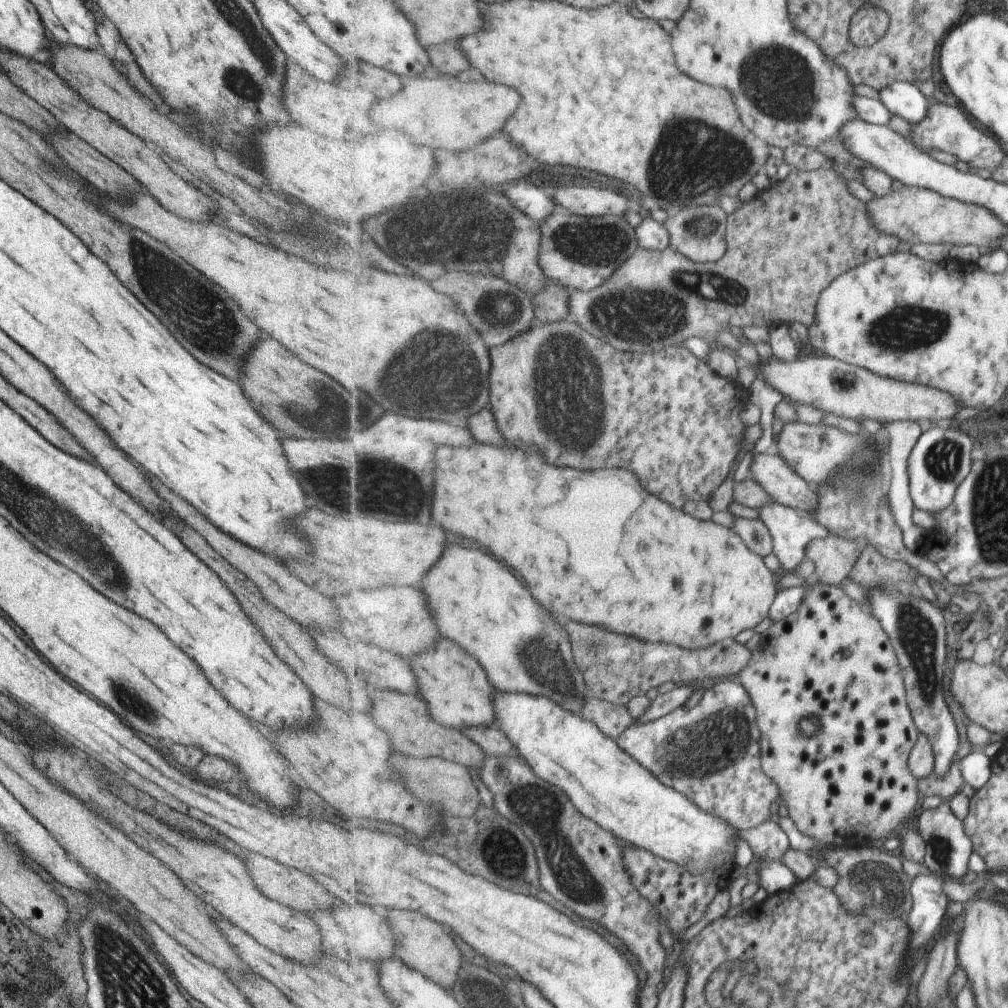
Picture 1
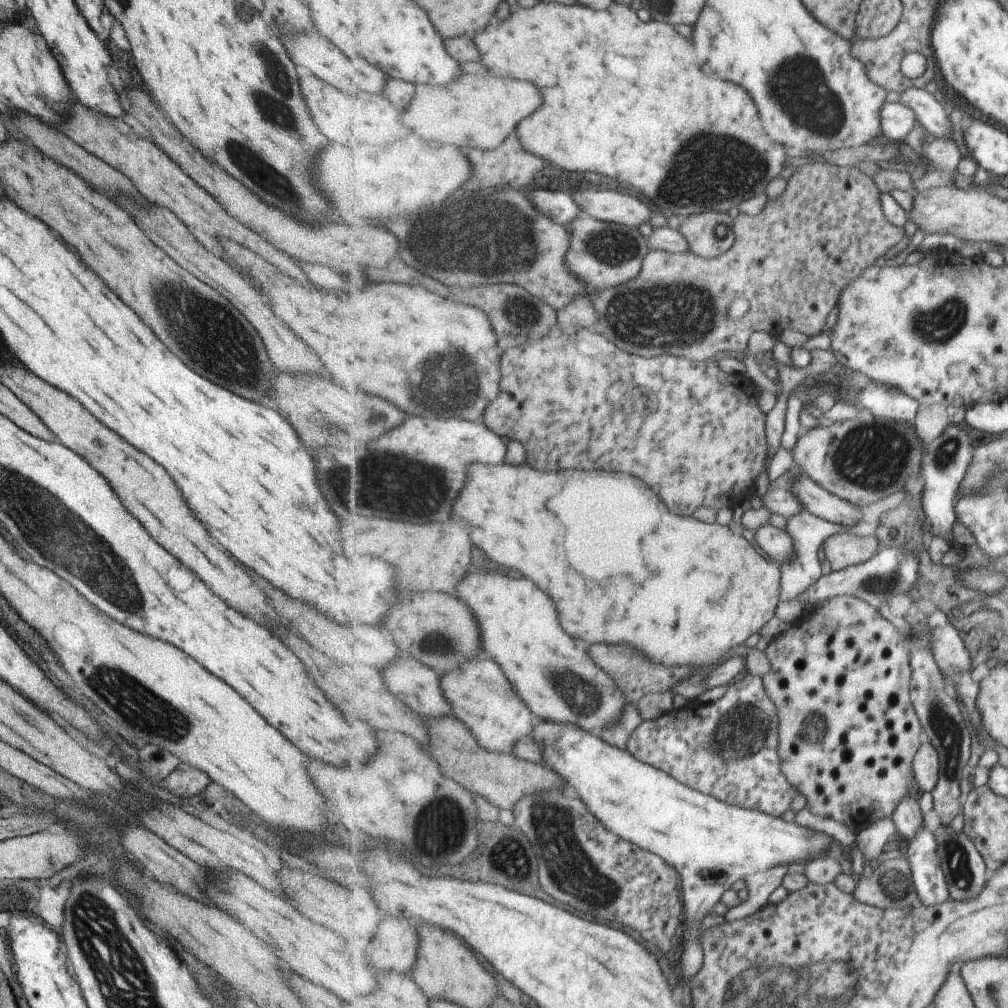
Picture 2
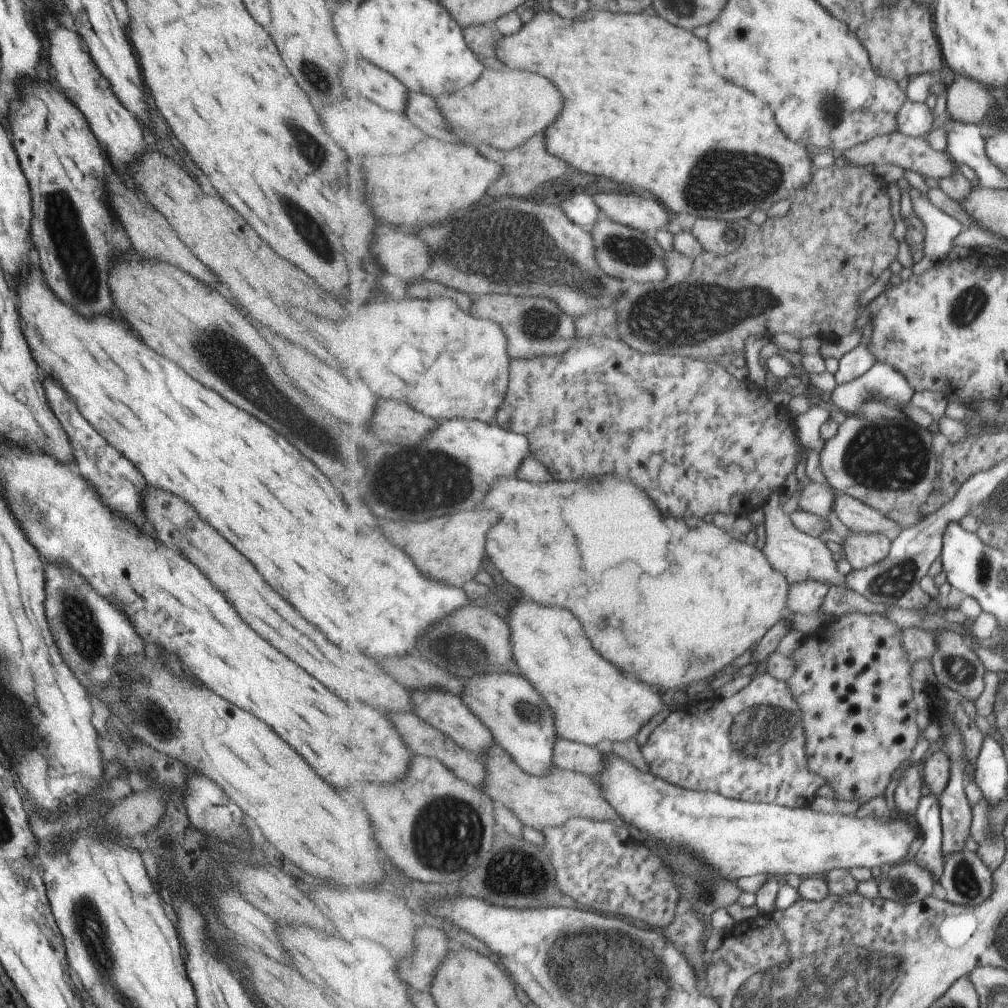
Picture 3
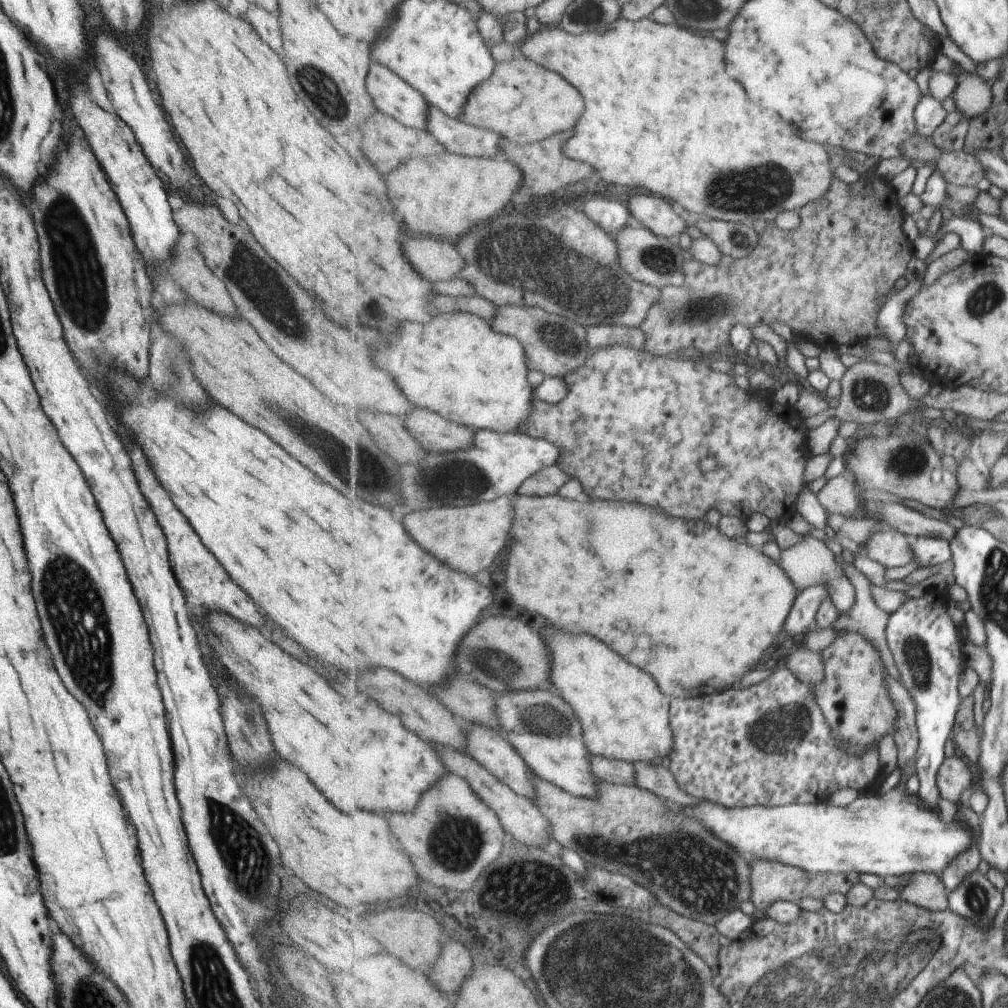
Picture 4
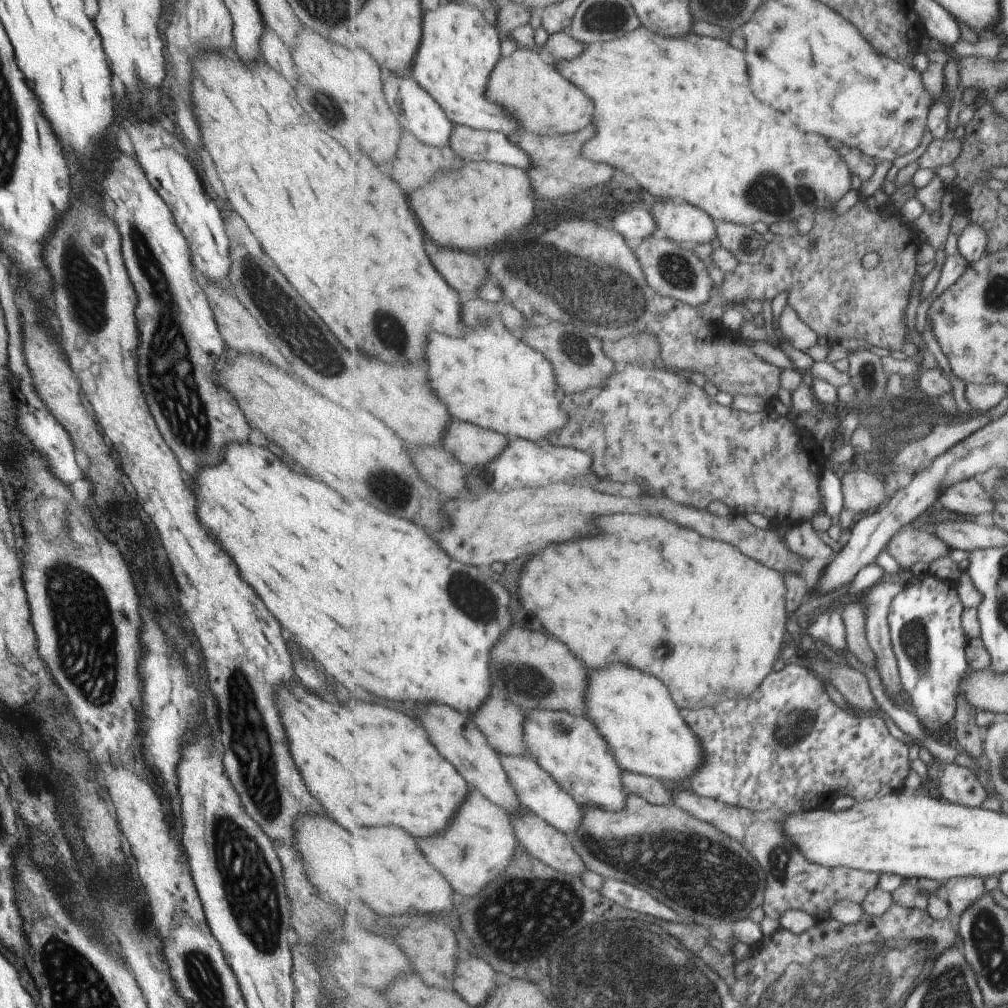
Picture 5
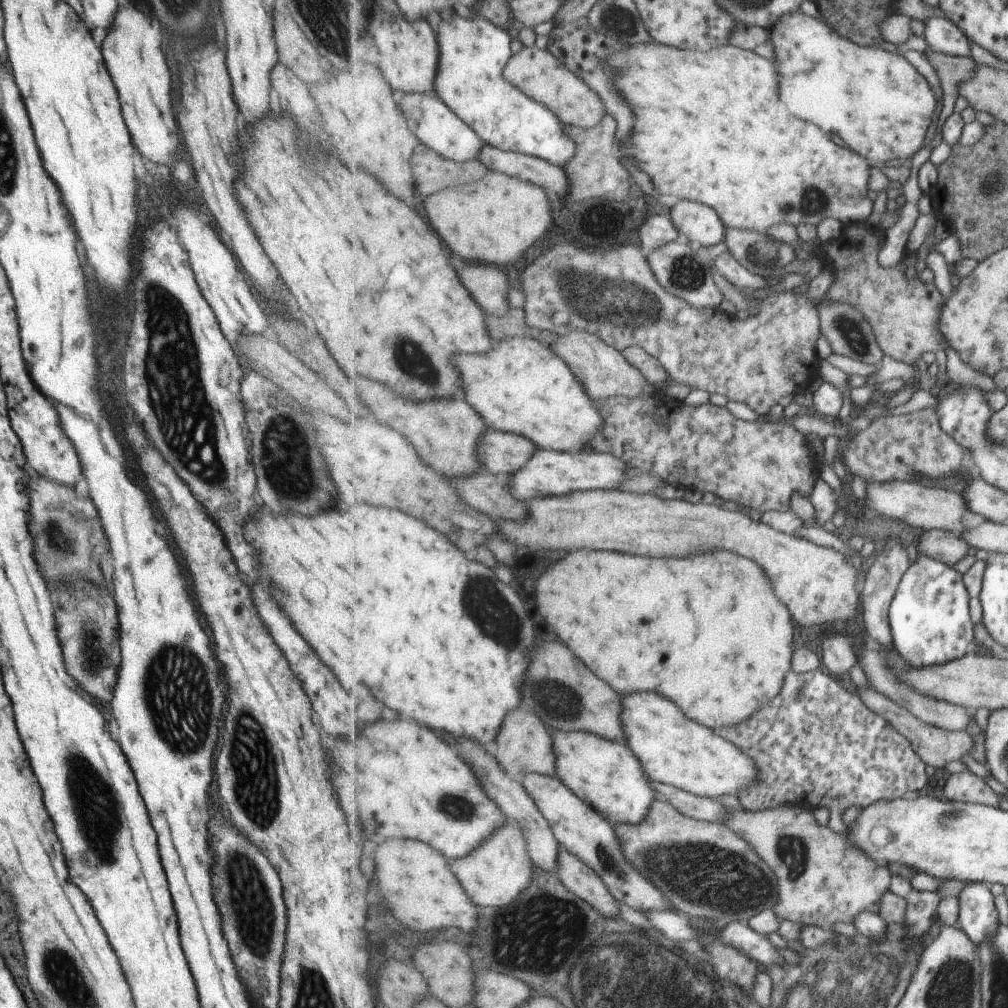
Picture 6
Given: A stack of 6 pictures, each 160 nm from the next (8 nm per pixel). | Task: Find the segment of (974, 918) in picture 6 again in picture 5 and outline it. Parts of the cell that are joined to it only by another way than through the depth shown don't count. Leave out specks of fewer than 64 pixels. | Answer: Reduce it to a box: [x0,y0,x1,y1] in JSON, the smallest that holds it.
[944,878,985,918]

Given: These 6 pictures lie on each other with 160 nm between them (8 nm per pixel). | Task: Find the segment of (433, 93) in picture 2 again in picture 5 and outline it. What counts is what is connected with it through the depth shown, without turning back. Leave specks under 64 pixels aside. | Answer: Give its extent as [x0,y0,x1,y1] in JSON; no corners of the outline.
[487,47,596,138]

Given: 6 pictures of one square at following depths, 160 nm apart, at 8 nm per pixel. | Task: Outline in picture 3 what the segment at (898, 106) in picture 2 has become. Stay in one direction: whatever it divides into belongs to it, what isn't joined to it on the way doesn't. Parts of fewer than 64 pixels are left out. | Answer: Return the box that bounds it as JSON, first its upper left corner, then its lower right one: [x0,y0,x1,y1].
[899,99,938,137]

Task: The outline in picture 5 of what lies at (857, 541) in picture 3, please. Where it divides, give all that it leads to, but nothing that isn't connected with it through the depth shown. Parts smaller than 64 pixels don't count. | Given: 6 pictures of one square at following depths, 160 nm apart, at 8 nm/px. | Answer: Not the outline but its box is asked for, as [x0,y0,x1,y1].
[888,526,951,569]

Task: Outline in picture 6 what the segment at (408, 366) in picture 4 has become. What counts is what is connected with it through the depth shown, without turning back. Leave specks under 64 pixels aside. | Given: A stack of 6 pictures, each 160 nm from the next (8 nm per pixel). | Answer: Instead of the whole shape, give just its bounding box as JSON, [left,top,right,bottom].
[453,334,605,454]

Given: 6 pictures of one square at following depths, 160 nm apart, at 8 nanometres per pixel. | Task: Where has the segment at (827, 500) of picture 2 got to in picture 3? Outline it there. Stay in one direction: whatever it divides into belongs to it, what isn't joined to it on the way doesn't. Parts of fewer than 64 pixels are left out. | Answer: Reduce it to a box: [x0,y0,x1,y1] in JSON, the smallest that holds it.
[833,493,902,540]

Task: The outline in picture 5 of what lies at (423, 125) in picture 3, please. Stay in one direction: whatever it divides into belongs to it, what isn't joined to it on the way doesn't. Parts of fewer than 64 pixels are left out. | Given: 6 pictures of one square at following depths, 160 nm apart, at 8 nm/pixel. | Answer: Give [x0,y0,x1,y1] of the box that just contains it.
[450,123,533,172]

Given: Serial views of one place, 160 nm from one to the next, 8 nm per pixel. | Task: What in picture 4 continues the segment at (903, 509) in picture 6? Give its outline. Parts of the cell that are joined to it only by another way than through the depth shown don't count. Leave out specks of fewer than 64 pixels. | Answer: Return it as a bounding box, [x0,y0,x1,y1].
[817,470,861,515]

